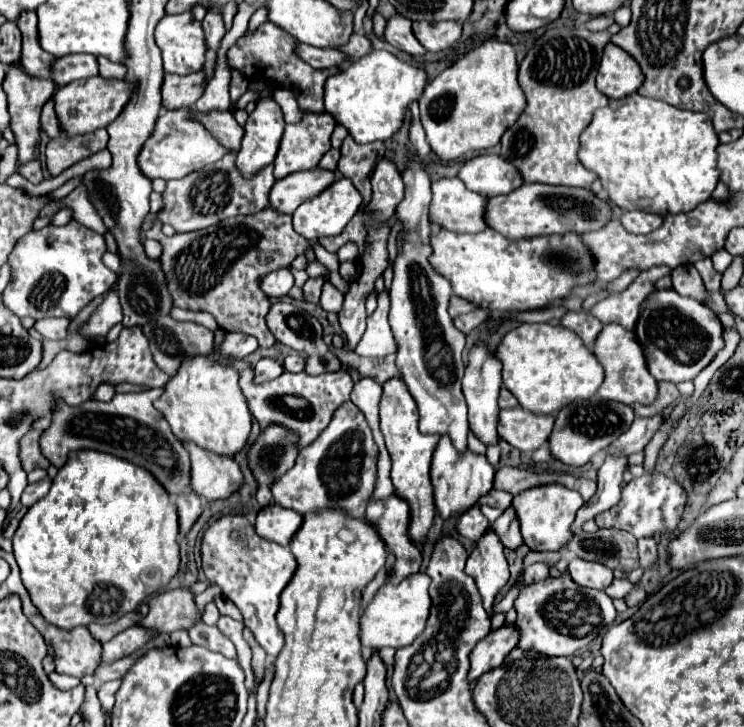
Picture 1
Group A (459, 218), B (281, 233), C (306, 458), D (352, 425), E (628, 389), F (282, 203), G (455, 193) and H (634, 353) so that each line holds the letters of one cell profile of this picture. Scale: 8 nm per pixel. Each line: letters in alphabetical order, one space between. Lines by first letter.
A G
B
C D
E H
F

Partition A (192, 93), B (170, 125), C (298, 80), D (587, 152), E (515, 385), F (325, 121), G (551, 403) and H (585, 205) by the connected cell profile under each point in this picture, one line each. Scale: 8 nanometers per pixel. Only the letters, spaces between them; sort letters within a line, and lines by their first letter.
A
B
C
D
E G
F
H

